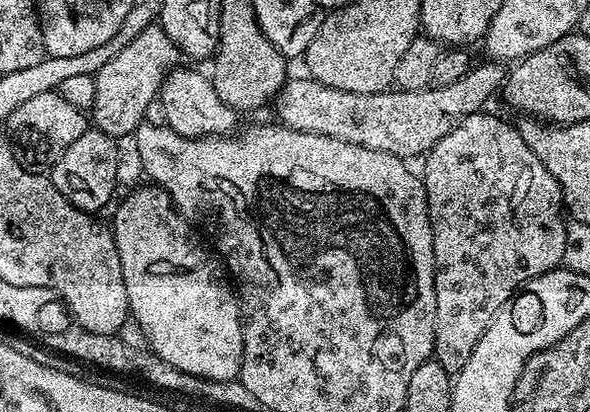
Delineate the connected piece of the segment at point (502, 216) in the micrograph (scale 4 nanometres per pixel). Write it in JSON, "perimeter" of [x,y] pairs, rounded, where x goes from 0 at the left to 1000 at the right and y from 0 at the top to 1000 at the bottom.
{"perimeter":[[[827,267],[783,286],[783,296],[749,335],[749,345],[727,364],[715,396],[739,648],[739,828],[732,850],[736,871],[761,908],[771,908],[797,879],[803,840],[847,745],[905,675],[954,643],[963,575],[963,544],[953,512],[956,476],[939,422],[932,422],[912,374],[885,345],[880,308],[832,282]]]}

